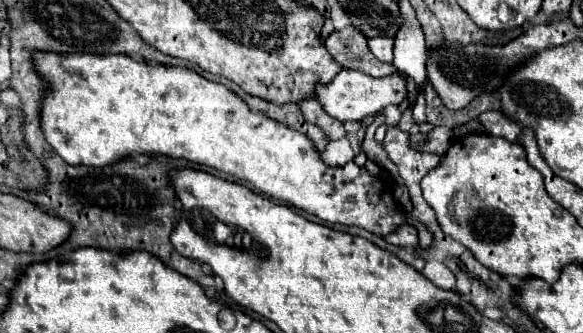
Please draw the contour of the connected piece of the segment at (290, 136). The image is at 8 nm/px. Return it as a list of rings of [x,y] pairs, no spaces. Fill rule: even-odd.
[[[72,53],[72,55],[32,55],[36,63],[36,75],[44,79],[42,103],[40,103],[40,129],[50,147],[70,165],[94,165],[104,167],[116,163],[130,153],[158,153],[176,159],[188,159],[192,163],[214,167],[222,173],[230,173],[236,179],[248,181],[258,191],[300,207],[322,221],[362,227],[376,235],[388,235],[402,223],[412,223],[420,235],[420,247],[428,247],[432,235],[404,213],[392,197],[392,191],[364,167],[348,163],[344,167],[330,167],[320,161],[314,143],[264,115],[254,113],[238,95],[220,83],[210,83],[194,69],[174,65],[150,65],[138,63],[128,55],[96,55],[96,53]]]

